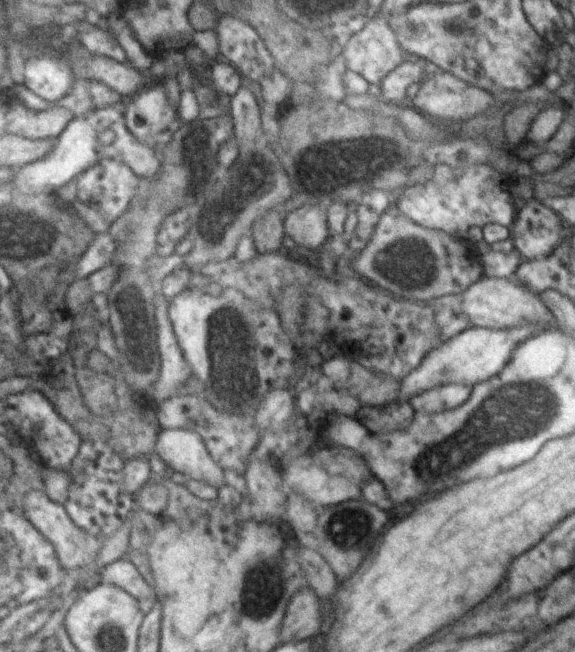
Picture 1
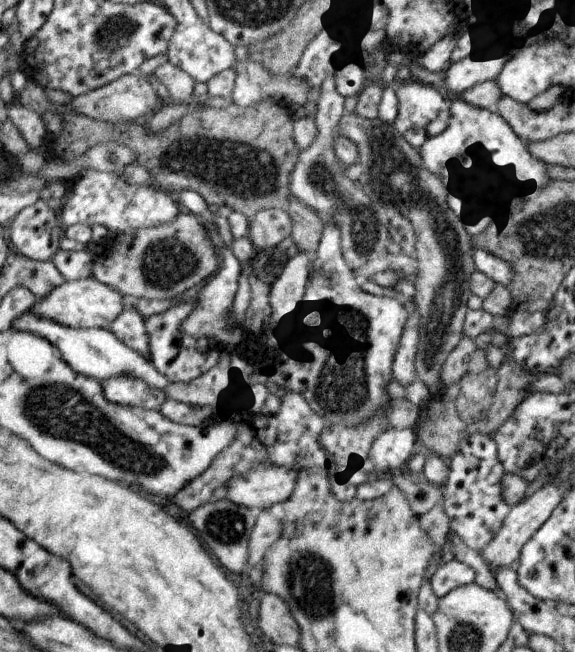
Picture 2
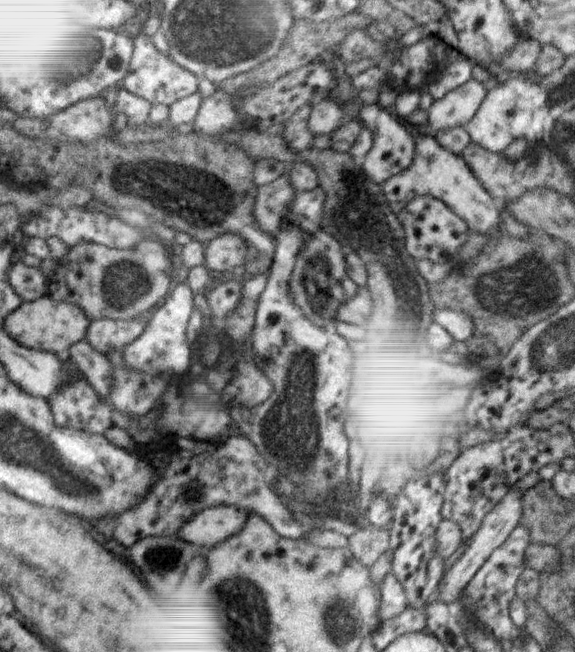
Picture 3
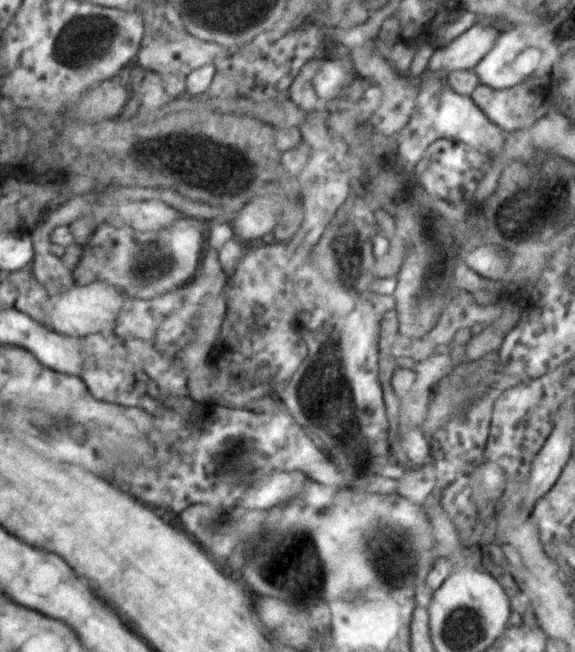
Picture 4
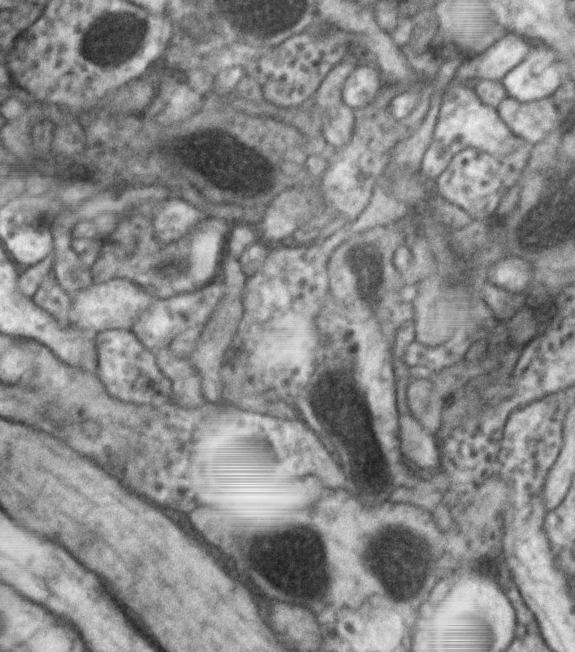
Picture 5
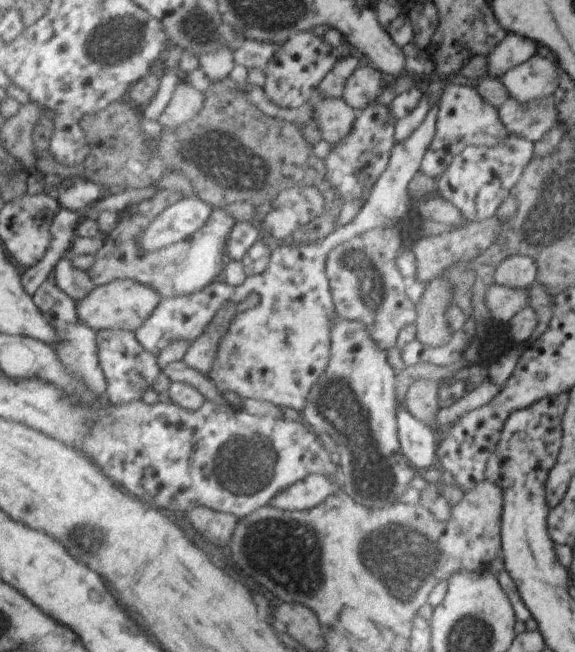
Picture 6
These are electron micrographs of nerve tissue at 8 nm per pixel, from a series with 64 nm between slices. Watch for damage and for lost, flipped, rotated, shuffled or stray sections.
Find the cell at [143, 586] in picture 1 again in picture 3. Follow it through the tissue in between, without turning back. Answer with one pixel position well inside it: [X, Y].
[410, 620]

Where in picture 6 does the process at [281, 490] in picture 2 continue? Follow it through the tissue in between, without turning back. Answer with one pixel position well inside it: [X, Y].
[313, 490]

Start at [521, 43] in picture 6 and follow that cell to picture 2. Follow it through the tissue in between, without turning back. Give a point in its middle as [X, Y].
[480, 67]

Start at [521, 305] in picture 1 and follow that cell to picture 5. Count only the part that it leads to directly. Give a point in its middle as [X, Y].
[114, 305]

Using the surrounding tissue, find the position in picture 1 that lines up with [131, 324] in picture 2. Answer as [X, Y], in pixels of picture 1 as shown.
[443, 324]

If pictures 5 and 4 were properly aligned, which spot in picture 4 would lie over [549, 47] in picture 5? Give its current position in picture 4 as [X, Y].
[521, 33]

